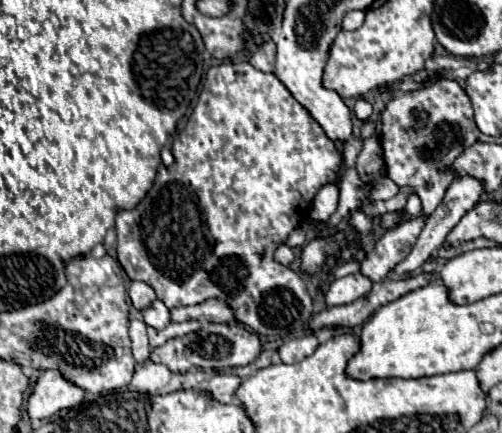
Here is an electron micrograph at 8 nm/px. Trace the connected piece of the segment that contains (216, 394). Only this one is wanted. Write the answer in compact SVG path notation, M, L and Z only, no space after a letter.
M215 375L207 385L207 393L219 403L233 403L233 389L237 385L241 385L241 379L235 375Z

